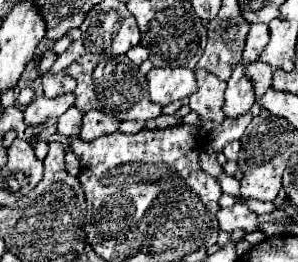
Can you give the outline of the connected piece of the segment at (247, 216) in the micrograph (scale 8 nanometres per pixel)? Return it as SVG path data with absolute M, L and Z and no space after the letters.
M235 203L229 209L221 209L217 213L217 221L219 221L219 229L221 231L235 231L235 229L245 229L249 233L253 233L257 229L257 213L253 213L245 203Z

